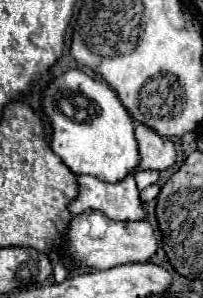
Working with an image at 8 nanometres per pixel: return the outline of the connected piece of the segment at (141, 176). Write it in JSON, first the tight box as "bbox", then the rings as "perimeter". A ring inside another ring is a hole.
{"bbox":[134,170,160,190],"perimeter":[[[138,170],[134,178],[136,178],[136,184],[140,186],[140,190],[144,190],[144,188],[148,188],[150,184],[156,184],[156,182],[158,182],[160,172],[158,172],[158,170]]]}

